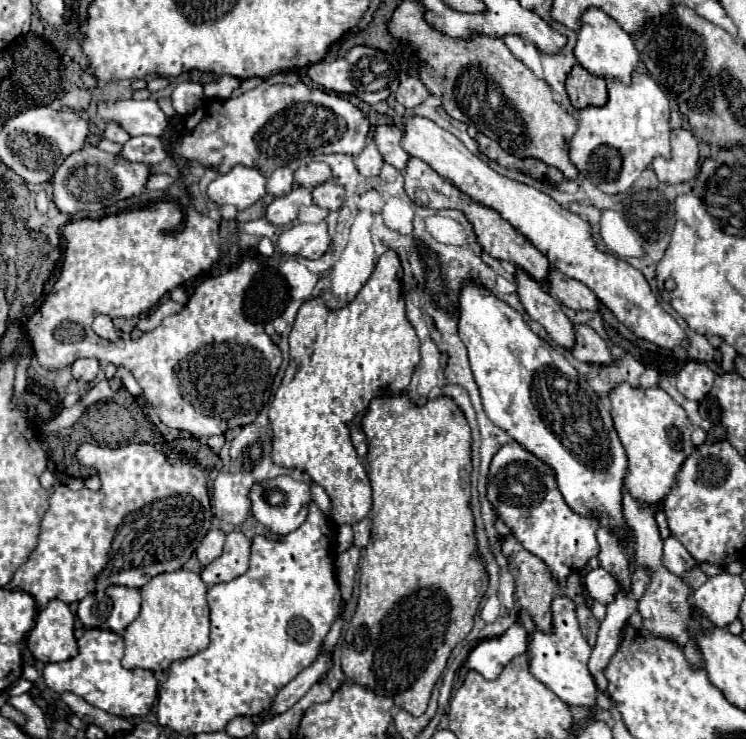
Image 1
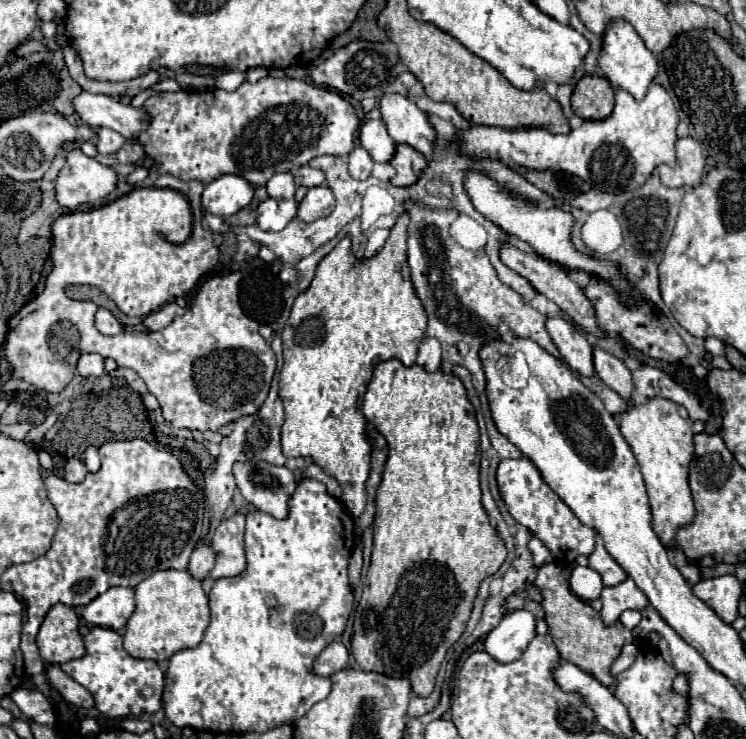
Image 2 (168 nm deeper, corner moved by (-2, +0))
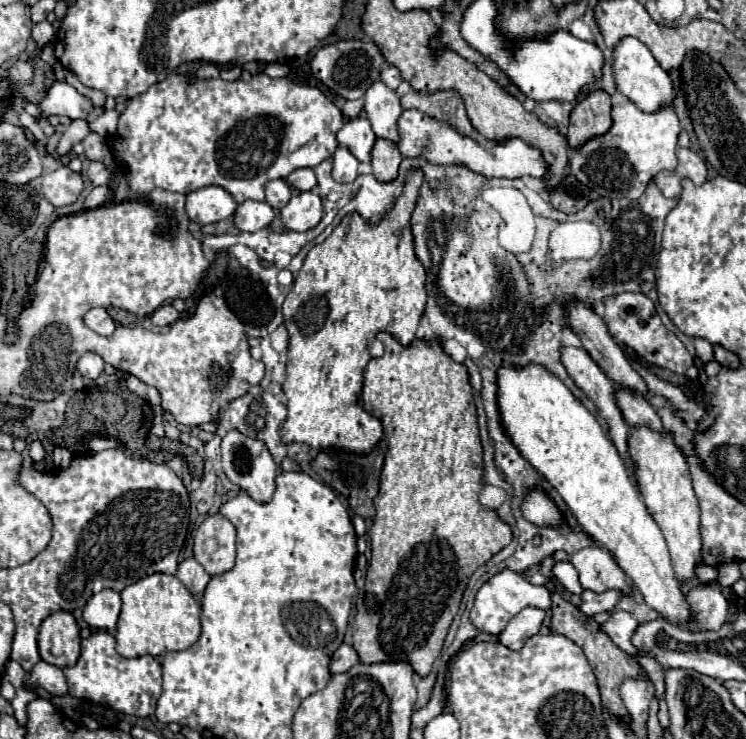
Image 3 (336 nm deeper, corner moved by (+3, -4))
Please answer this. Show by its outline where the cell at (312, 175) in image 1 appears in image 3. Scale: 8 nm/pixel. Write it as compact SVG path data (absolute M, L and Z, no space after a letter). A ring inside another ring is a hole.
M297 169L297 171L293 171L287 179L285 179L291 187L295 187L295 189L299 189L299 191L311 191L311 189L315 189L315 185L317 185L317 179L315 179L315 173L313 173L313 169Z

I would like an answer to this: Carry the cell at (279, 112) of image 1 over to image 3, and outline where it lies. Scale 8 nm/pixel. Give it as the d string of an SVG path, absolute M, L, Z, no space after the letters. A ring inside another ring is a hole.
M257 73L253 75L251 81L225 81L221 77L217 79L199 79L195 75L169 75L165 81L161 83L155 83L151 85L145 93L141 95L135 95L127 101L127 107L125 111L119 115L119 125L117 125L117 131L115 135L109 137L109 147L115 155L115 159L123 161L127 165L127 183L131 187L131 191L135 191L137 195L143 195L147 197L153 189L165 189L165 191L173 191L173 193L191 193L199 187L207 187L207 185L217 185L217 187L225 187L225 191L229 191L233 195L233 199L237 199L237 203L243 203L245 199L253 199L253 201L265 201L263 197L263 187L265 183L273 181L273 179L285 179L291 171L295 169L301 169L301 167L315 167L319 165L321 161L329 159L335 149L337 149L337 131L341 129L343 125L343 113L335 107L335 103L325 97L317 87L307 87L307 85L299 85L299 83L293 83L291 79L287 77L281 77L281 79L271 79L267 77L265 73Z

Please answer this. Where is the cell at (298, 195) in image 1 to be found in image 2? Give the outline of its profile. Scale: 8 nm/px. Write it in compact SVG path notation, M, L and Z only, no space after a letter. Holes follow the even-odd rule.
M266 199L258 205L256 225L264 231L282 231L298 211L298 201L292 199Z

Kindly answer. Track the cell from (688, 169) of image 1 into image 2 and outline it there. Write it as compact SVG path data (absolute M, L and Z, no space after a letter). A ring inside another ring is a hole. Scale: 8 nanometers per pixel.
M684 137L676 141L676 167L660 165L658 175L666 187L696 187L702 179L704 163L702 145L692 137Z

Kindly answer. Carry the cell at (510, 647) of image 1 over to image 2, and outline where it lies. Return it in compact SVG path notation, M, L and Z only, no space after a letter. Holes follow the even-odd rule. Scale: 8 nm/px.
M530 611L508 613L484 641L484 651L498 663L516 661L536 637L536 619Z

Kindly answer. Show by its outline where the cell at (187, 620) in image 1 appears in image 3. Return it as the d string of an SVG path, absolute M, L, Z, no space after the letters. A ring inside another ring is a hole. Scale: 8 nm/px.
M153 573L121 591L121 615L117 621L117 653L123 657L139 657L139 655L165 655L169 651L183 651L189 649L201 635L201 607L193 599L193 595L185 589L185 585L175 577L175 575L165 575L165 573Z

